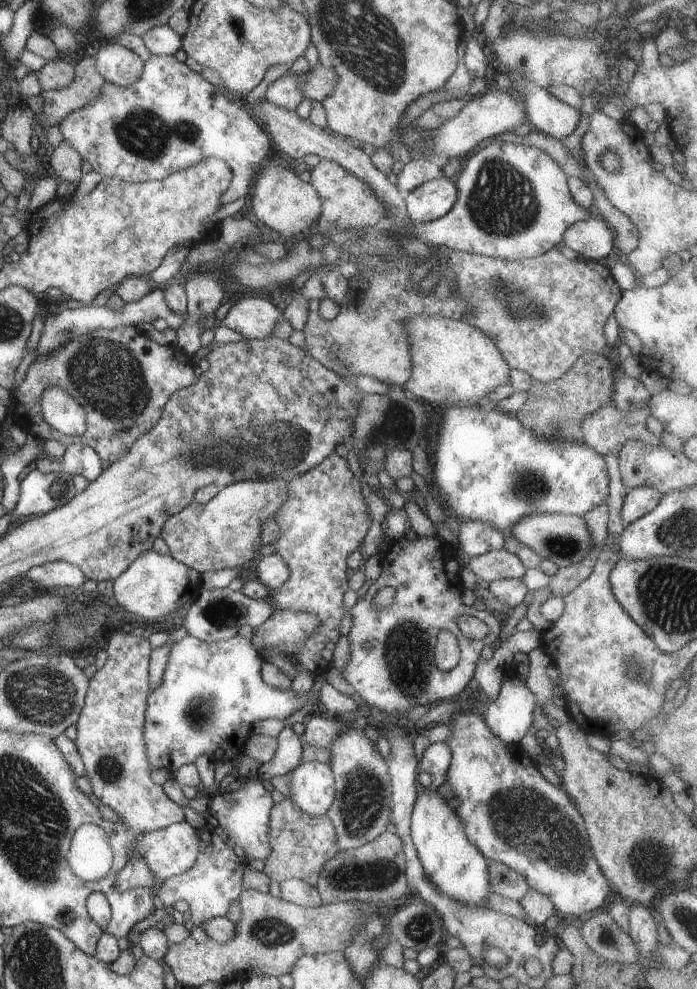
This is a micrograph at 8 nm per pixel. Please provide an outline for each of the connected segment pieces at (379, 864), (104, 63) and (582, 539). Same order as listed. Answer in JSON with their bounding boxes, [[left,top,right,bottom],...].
[[316,830,410,905],[95,43,145,87],[511,513,592,567]]

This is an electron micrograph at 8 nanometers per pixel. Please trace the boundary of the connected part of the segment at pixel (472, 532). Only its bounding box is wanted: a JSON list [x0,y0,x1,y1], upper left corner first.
[458,521,505,557]

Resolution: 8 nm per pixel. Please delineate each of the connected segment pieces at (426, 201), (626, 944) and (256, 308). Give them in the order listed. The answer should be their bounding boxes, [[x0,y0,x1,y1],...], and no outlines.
[[404,176,458,223],[579,908,637,962],[218,298,284,339]]

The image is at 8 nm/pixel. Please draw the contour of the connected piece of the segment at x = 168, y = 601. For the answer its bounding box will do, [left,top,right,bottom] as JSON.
[113,549,202,620]

